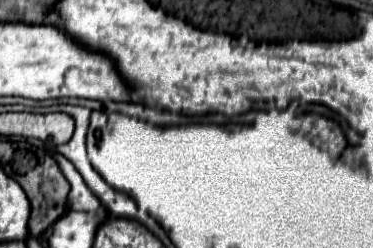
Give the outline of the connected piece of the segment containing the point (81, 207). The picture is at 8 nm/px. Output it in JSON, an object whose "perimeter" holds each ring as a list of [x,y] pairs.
{"perimeter":[[[53,153],[53,157],[59,161],[59,167],[63,169],[63,175],[67,177],[71,191],[69,191],[69,205],[75,211],[105,211],[101,201],[97,199],[97,195],[93,195],[93,191],[85,185],[83,177],[77,173],[77,169],[71,165],[71,161],[67,161],[65,157],[59,157],[57,153]]]}

